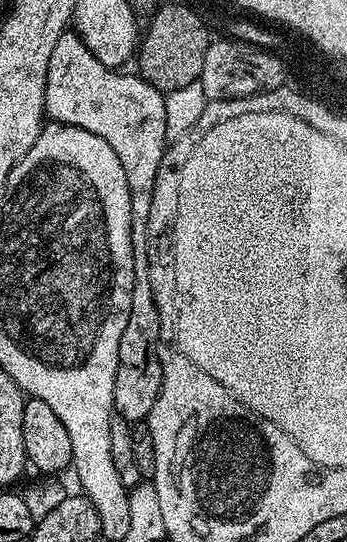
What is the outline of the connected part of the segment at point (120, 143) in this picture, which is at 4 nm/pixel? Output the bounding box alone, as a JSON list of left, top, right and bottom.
[43,29,169,425]

